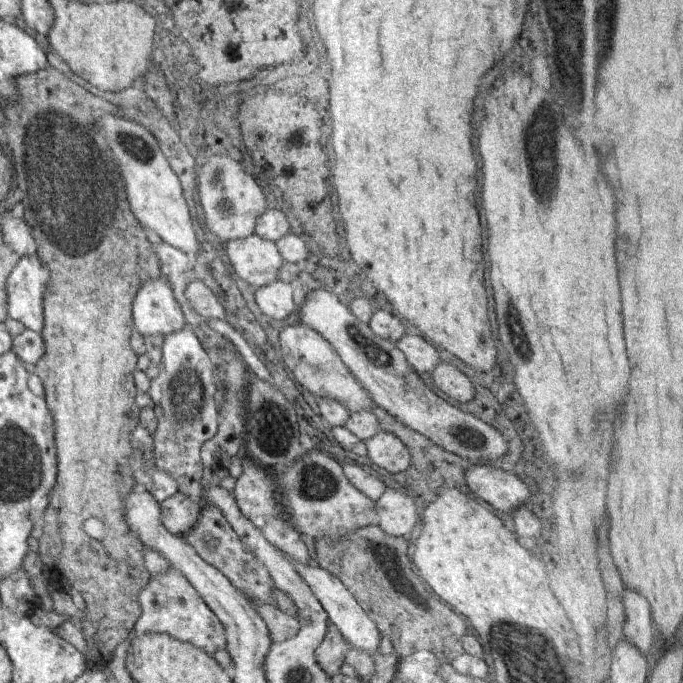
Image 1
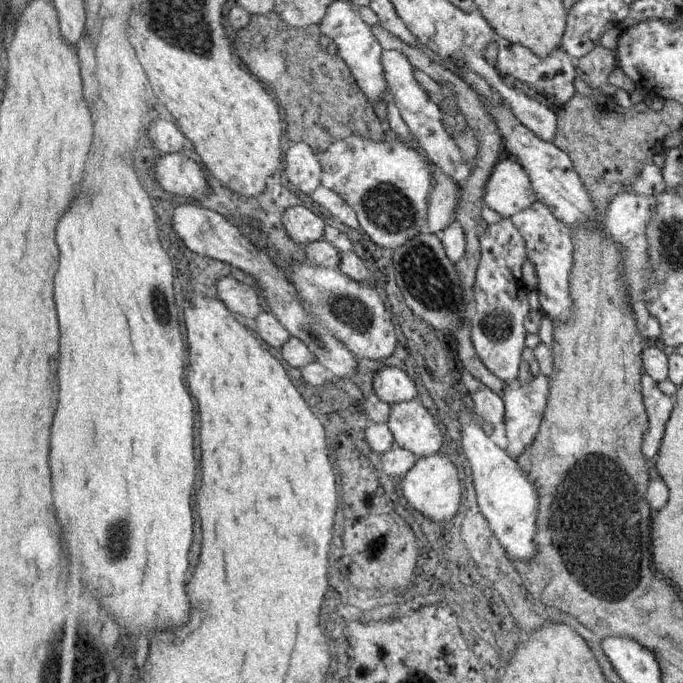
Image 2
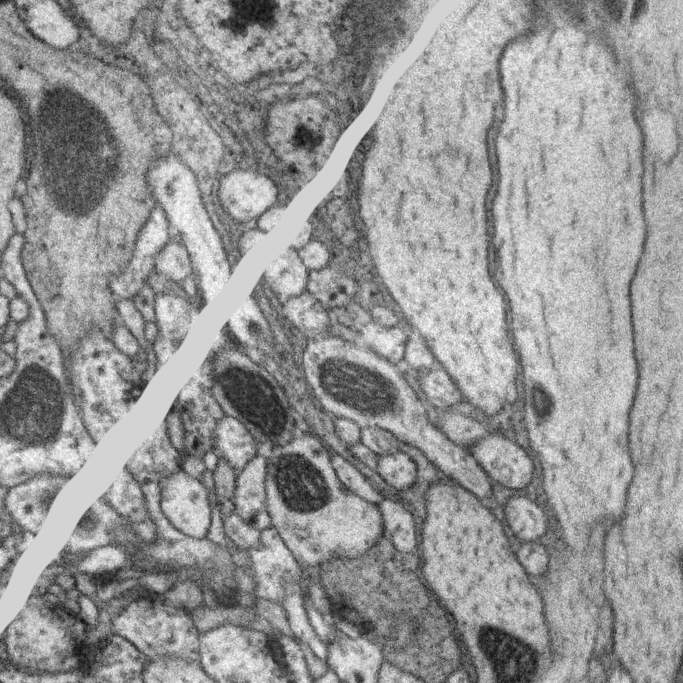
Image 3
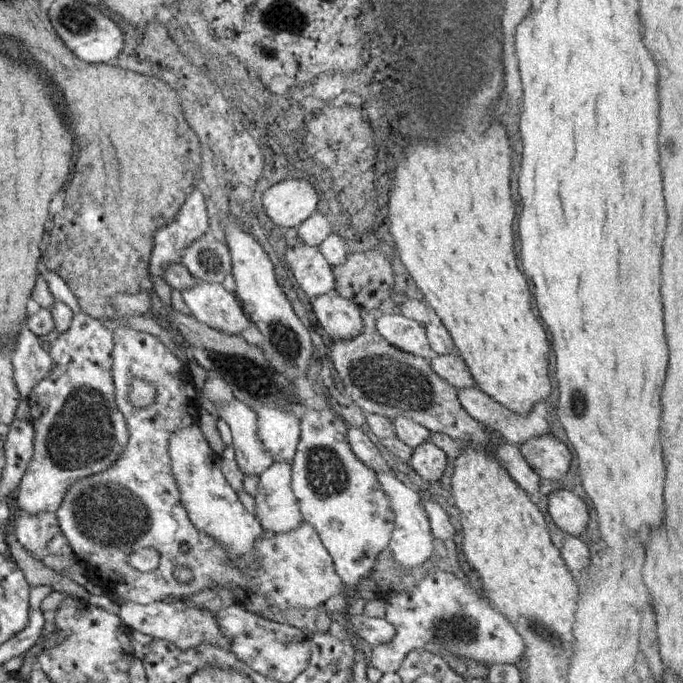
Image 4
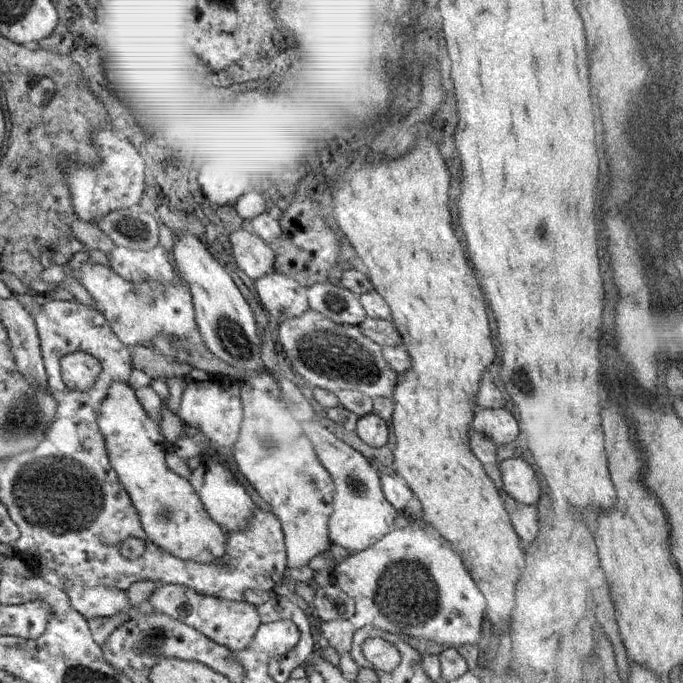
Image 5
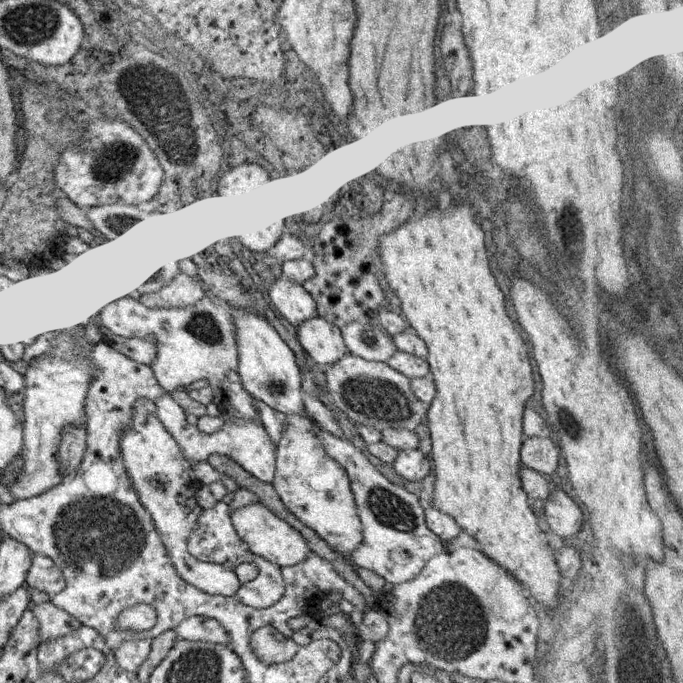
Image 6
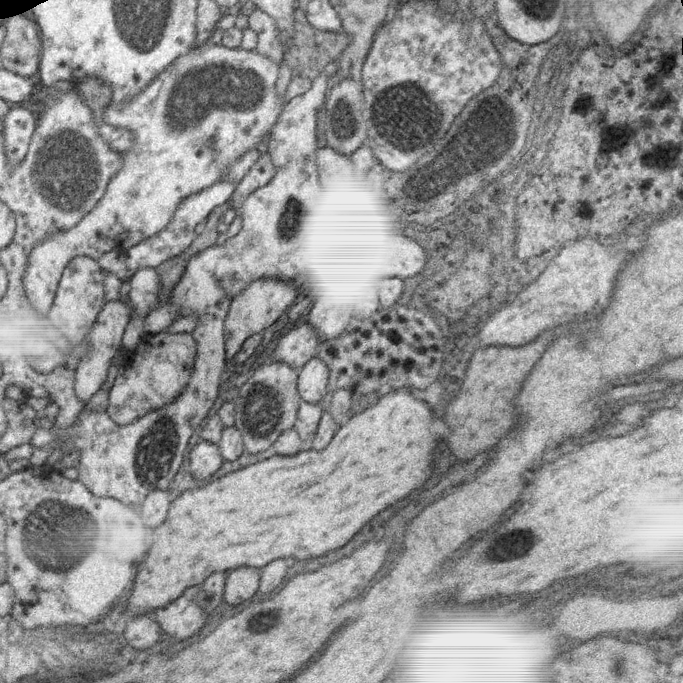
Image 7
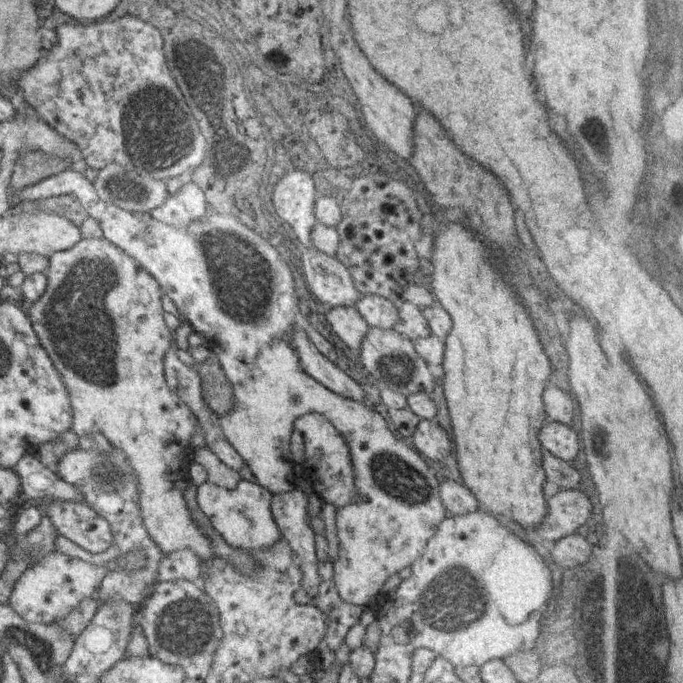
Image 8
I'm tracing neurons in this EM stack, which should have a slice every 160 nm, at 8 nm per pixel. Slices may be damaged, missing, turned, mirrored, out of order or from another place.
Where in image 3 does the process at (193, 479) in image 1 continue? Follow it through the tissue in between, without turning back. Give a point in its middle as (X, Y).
(179, 323)

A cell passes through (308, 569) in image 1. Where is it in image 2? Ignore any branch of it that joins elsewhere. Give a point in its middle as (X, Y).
(355, 44)

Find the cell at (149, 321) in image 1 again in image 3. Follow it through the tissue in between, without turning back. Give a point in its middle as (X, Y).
(154, 236)

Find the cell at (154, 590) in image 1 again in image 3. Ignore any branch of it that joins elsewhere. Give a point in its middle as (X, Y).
(158, 630)

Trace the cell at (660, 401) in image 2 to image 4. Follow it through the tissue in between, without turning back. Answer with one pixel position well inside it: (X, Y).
(79, 431)

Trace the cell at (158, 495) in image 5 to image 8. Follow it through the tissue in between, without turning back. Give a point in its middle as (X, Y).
(102, 323)

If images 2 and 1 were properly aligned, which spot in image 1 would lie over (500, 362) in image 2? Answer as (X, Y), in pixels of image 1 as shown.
(182, 334)

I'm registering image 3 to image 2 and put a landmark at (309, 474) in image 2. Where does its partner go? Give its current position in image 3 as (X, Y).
(380, 214)

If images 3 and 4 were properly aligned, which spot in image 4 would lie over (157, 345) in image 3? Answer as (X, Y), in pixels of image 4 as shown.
(202, 356)

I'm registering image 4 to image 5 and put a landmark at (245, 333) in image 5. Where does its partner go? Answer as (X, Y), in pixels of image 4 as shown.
(307, 360)

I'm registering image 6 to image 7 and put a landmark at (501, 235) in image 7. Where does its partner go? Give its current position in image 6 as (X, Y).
(252, 96)

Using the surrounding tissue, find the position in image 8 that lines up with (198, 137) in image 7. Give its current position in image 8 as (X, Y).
(117, 345)

